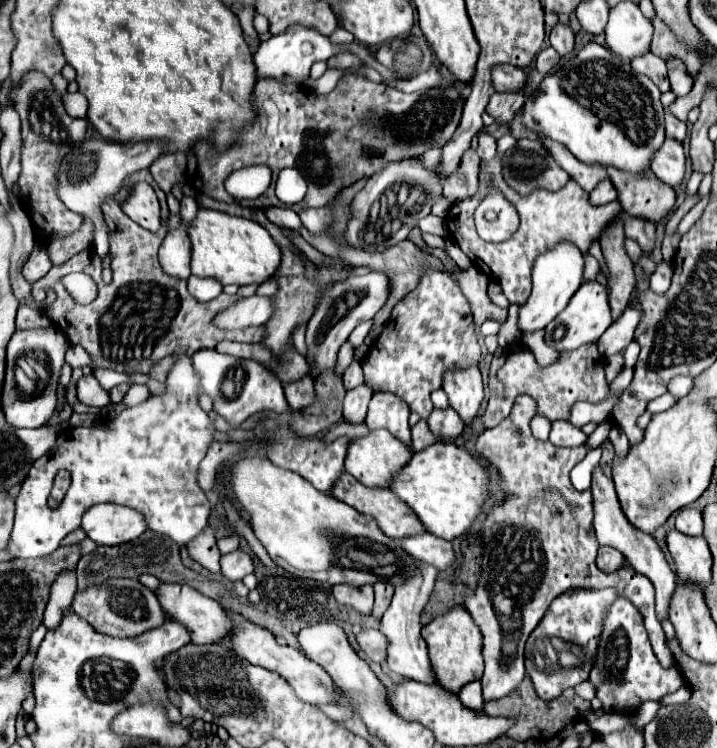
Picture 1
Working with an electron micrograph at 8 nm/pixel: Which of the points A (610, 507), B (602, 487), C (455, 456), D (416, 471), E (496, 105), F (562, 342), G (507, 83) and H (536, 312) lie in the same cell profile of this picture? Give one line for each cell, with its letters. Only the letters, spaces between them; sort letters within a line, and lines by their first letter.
A B
C D
E
F
G
H

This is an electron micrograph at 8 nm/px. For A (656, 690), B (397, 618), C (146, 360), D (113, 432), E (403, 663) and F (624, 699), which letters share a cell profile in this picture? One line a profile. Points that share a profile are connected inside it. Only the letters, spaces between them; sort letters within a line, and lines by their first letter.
A F
B E
C
D

